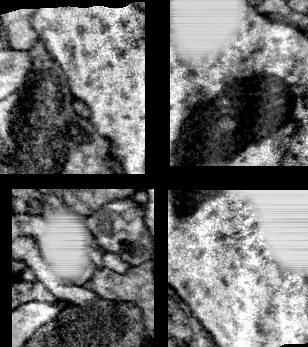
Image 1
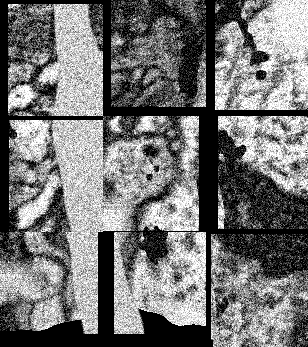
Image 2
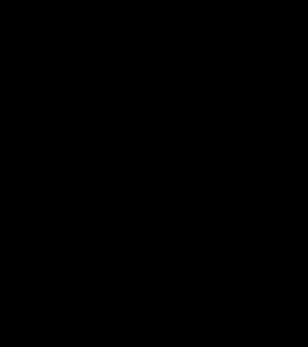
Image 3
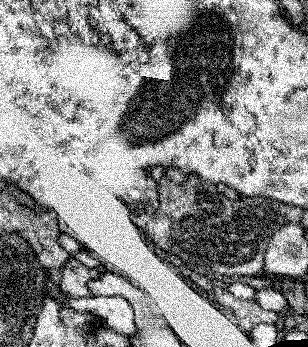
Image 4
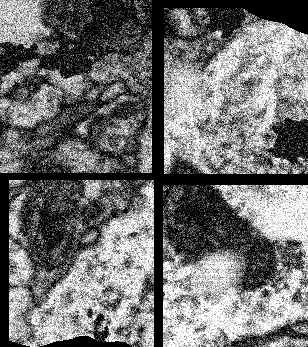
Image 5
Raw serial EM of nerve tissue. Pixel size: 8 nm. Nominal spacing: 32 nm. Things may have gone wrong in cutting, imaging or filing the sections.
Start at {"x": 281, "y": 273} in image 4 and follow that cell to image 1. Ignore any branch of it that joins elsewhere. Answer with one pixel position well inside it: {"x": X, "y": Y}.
{"x": 1, "y": 73}

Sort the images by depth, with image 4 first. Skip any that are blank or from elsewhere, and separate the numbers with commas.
4, 1, 5, 2

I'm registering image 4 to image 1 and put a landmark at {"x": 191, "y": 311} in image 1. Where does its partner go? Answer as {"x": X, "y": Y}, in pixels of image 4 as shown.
{"x": 4, "y": 181}

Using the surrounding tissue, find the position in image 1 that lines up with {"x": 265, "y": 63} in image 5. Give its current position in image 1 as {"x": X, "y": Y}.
{"x": 252, "y": 321}

